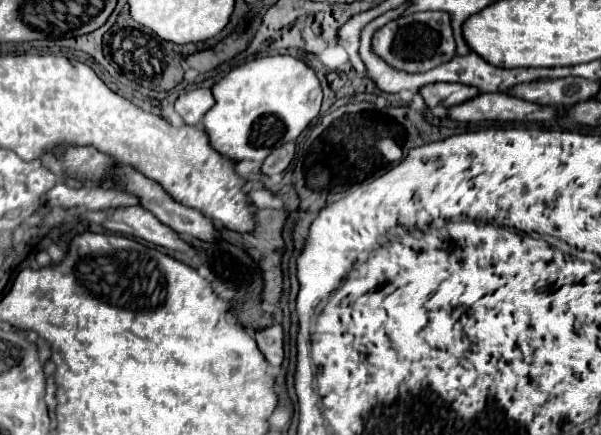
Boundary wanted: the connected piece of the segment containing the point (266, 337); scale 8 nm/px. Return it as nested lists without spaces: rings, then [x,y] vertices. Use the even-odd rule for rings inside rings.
[[[274,323],[268,329],[256,331],[256,343],[262,349],[262,353],[266,355],[268,363],[272,369],[280,369],[282,361],[284,361],[284,329],[280,323]]]

